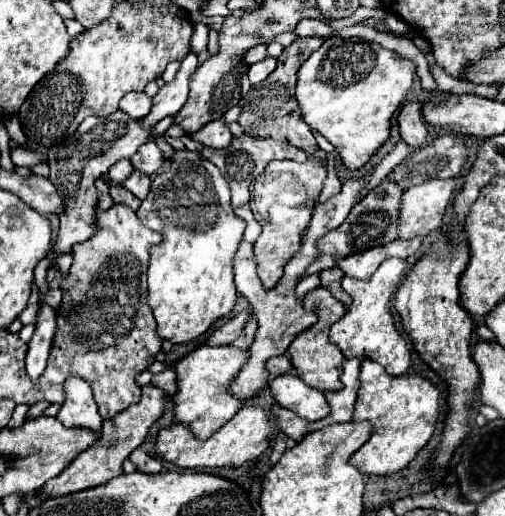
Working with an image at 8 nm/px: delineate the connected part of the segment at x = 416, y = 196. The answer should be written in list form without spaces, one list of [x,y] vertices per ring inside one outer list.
[[[431,179],[405,191],[399,209],[399,239],[425,237],[439,229],[453,191],[455,179]]]

